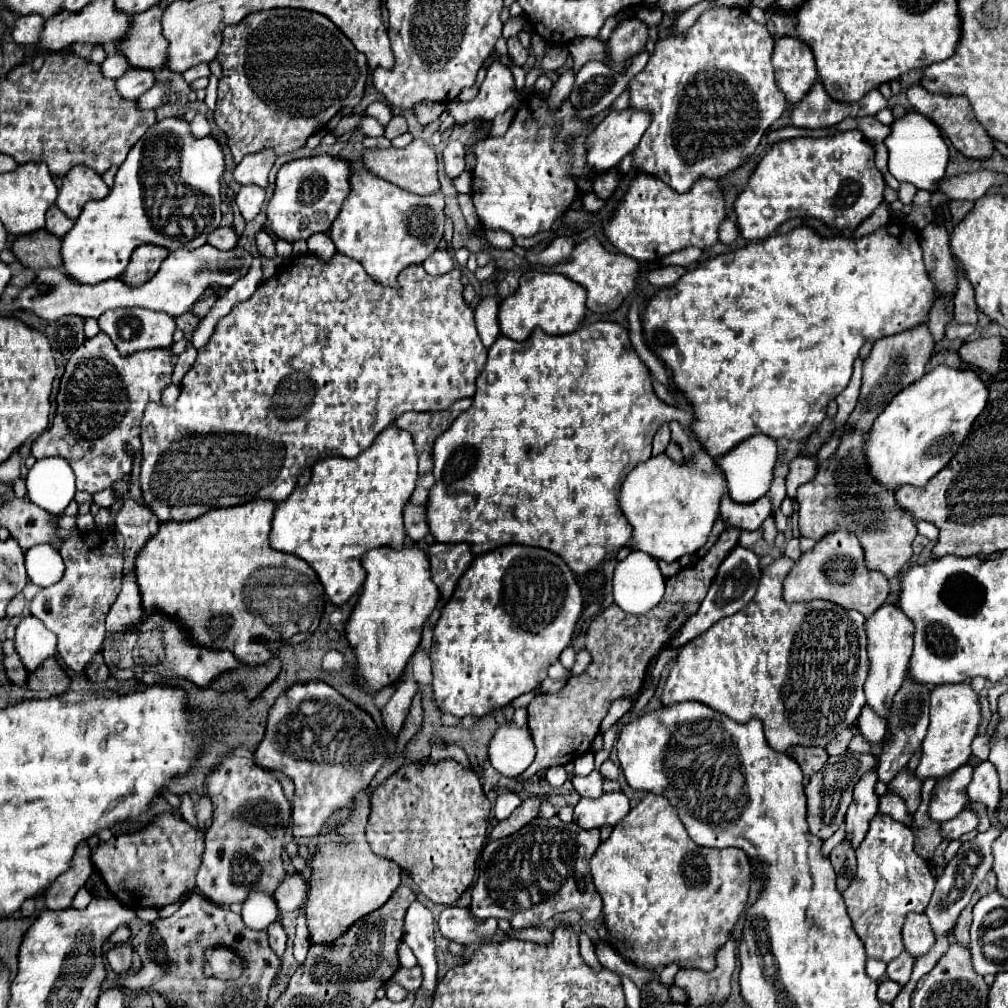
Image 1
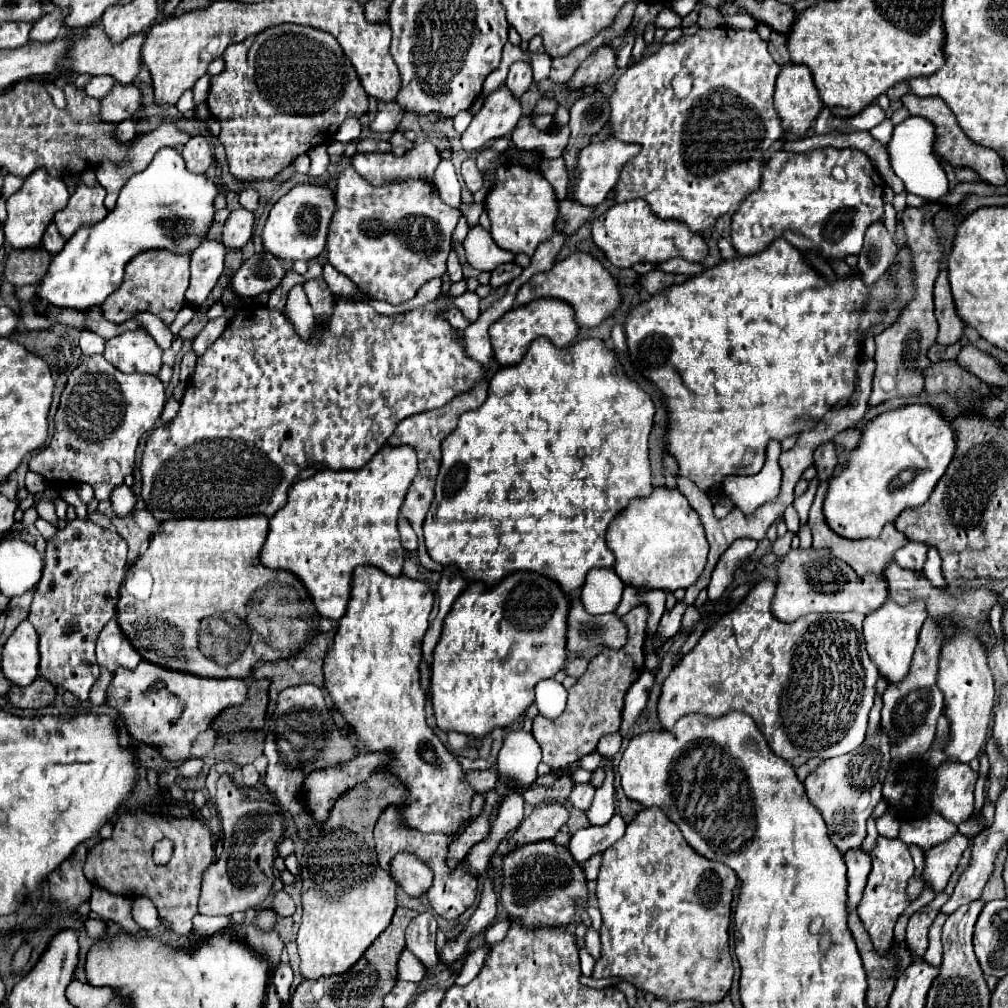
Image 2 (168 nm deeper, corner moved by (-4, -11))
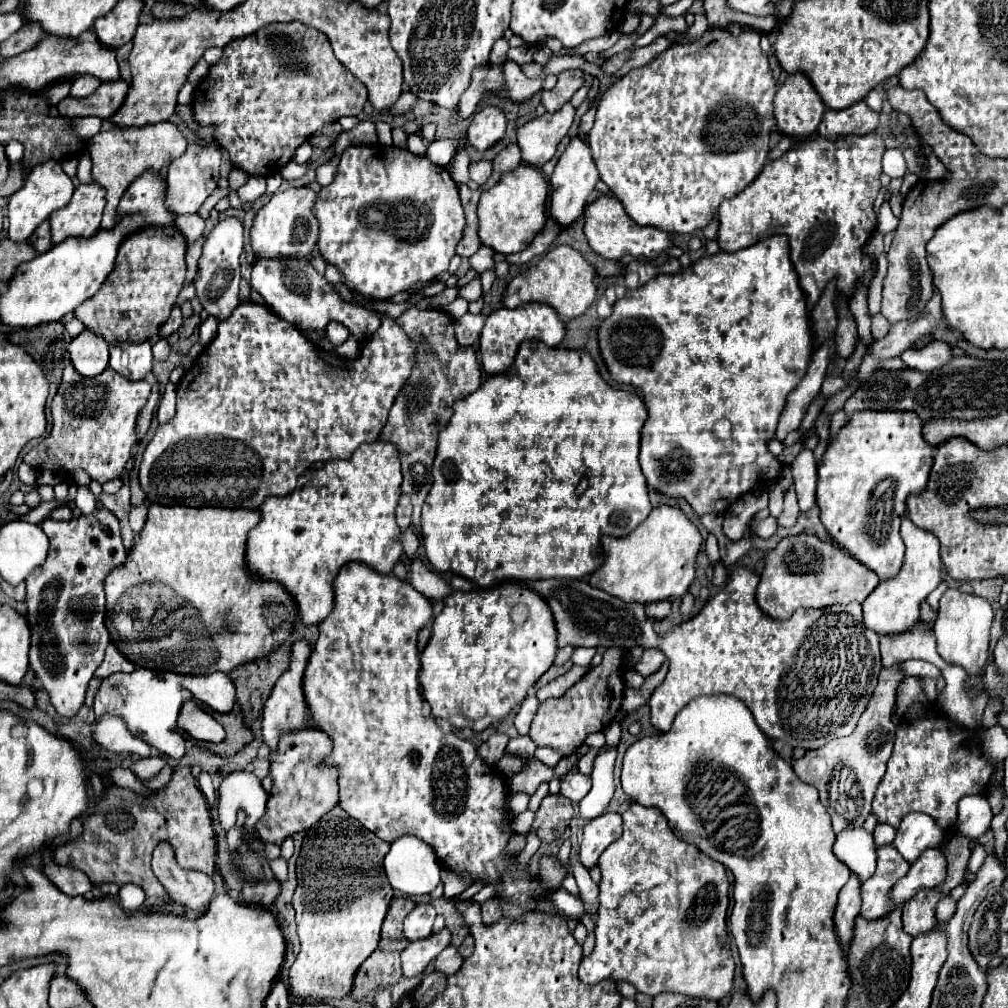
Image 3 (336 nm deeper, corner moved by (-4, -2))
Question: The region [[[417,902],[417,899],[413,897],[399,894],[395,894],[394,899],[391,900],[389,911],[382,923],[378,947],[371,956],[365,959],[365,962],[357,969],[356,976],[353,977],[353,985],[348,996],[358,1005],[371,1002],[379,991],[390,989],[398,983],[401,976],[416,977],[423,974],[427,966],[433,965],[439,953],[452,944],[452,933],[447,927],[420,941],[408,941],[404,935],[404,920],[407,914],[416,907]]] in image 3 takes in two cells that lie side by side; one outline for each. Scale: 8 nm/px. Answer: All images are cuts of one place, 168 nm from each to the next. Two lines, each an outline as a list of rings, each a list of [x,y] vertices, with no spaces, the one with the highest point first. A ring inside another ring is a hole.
[[[395,894],[394,899],[391,900],[389,911],[382,923],[378,947],[371,956],[365,959],[365,962],[357,969],[356,976],[353,977],[353,985],[348,996],[358,1005],[371,1002],[379,991],[390,989],[401,980],[403,972],[400,955],[410,942],[404,935],[404,920],[407,914],[416,907],[417,902],[417,899],[413,897],[399,894]]]
[[[445,927],[439,933],[432,933],[420,941],[409,942],[400,955],[403,976],[416,977],[423,974],[427,966],[433,965],[439,953],[452,944],[451,934],[451,931]]]

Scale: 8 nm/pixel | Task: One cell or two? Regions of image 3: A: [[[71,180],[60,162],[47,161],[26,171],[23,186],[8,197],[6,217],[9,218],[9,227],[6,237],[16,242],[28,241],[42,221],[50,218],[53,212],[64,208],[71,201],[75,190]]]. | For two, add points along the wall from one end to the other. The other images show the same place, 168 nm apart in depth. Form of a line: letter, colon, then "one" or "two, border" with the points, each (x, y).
A: one

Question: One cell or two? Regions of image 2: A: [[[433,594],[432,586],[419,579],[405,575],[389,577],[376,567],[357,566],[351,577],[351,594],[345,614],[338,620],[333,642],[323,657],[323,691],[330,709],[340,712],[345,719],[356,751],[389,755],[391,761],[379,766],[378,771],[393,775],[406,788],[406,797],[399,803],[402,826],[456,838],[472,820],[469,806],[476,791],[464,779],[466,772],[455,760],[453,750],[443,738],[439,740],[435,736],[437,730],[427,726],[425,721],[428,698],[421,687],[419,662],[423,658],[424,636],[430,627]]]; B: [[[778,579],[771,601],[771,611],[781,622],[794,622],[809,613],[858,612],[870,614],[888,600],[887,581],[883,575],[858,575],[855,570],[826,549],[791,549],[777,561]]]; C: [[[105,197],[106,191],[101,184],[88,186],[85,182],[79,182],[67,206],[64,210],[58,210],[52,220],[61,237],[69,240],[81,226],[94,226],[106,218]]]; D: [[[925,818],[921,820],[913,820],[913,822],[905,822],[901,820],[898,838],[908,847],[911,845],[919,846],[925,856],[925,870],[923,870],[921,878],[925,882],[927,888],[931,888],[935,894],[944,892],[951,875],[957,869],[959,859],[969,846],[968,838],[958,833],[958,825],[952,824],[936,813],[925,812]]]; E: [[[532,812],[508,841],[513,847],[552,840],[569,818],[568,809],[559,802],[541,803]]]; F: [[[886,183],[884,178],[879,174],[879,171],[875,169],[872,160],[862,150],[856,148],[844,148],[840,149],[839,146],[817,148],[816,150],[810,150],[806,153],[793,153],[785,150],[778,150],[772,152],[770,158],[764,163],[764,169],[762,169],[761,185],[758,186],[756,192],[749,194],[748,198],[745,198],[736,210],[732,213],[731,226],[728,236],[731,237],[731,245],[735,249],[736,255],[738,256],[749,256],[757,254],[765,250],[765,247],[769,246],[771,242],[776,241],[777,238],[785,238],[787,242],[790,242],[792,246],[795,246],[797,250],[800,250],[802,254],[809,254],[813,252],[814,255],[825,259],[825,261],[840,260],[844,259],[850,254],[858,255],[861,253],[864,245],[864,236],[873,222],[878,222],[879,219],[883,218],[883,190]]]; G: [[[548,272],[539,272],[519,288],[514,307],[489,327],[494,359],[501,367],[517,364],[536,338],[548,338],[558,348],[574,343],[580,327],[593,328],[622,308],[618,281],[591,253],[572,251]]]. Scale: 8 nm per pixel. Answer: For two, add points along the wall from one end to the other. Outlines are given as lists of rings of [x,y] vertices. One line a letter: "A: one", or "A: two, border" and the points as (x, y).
A: one
B: one
C: one
D: two, border (957, 833), (940, 843), (924, 853)
E: one
F: one
G: two, border (515, 306), (545, 297), (561, 299), (573, 310), (573, 321), (579, 327)

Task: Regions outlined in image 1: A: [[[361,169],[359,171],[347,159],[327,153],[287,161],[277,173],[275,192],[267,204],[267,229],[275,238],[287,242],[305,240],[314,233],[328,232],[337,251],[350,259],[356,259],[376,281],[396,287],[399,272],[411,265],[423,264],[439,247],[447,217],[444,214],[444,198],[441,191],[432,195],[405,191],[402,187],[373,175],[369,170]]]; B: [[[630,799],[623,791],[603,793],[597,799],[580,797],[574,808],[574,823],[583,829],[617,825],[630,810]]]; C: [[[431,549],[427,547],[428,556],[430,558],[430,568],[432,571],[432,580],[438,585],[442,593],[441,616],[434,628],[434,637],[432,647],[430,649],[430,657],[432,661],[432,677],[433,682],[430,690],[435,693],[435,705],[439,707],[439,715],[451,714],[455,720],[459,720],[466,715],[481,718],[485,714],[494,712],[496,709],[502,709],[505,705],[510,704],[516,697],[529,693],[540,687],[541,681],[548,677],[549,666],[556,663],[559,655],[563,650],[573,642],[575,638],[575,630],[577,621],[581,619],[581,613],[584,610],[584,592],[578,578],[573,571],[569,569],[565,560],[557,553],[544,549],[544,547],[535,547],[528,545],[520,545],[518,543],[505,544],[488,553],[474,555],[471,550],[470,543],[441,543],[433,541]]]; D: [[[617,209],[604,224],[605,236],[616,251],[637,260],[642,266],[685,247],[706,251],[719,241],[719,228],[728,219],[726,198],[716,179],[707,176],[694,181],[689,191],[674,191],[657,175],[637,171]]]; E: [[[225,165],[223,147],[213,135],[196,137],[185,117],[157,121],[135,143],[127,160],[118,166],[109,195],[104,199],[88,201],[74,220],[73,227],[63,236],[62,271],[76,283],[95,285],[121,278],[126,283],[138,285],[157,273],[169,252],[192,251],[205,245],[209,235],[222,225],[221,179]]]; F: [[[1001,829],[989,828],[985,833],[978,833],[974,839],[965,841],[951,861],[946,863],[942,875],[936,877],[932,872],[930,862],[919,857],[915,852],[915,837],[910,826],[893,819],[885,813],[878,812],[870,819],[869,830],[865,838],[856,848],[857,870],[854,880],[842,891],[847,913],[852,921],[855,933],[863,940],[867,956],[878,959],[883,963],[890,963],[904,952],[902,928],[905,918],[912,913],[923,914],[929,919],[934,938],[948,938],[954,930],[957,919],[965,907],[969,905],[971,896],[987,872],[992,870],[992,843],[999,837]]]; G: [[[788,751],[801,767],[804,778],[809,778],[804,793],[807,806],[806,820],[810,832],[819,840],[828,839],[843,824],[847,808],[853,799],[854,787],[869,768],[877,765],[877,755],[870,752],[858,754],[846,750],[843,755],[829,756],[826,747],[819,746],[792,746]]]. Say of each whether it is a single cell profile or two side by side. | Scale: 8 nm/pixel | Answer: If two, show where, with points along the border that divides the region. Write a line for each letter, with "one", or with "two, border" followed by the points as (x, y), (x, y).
A: two, border (356, 168), (350, 175), (350, 192), (342, 202), (338, 215), (330, 225), (328, 232)
B: one
C: two, border (476, 556), (456, 581), (449, 597), (442, 603)
D: one
E: two, border (169, 251), (157, 244), (141, 244), (130, 254), (126, 267), (120, 277)
F: two, border (937, 877), (930, 898), (924, 908), (925, 911)
G: two, border (830, 756), (820, 769), (809, 778)

